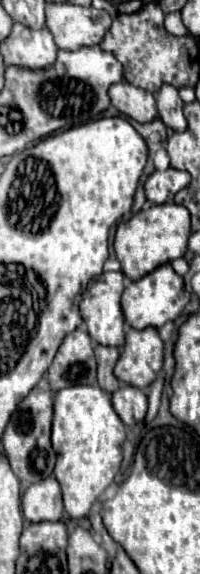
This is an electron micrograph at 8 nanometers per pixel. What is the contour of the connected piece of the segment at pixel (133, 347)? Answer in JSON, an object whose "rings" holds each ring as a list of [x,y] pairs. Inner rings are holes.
{"rings":[[[156,328],[128,330],[114,376],[134,388],[146,388],[162,368],[162,340]]]}

